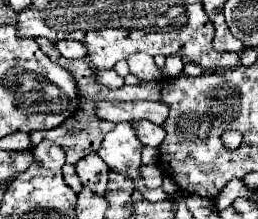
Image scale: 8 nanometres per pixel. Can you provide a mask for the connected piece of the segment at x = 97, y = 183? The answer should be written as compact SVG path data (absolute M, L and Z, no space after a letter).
M91 153L89 157L83 157L81 161L77 161L75 169L77 169L77 175L79 175L83 187L93 189L93 193L97 193L101 197L105 195L109 167L97 153Z

